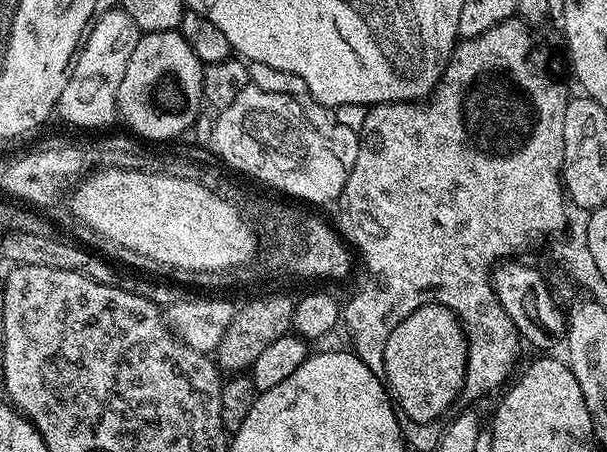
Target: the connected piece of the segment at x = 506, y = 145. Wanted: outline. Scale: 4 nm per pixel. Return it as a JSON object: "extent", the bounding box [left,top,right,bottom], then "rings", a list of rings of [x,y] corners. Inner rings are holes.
{"extent":[338,18,569,400],"rings":[[[512,18],[485,30],[485,34],[474,36],[468,40],[460,39],[451,51],[449,62],[443,68],[443,77],[435,91],[422,102],[406,104],[377,104],[368,111],[365,122],[359,134],[359,149],[357,162],[353,162],[353,170],[349,170],[349,178],[343,187],[341,205],[343,217],[338,227],[342,235],[363,255],[363,281],[359,289],[351,296],[348,304],[341,308],[341,324],[347,327],[351,335],[350,347],[355,355],[373,370],[373,374],[382,377],[383,355],[385,354],[386,339],[399,323],[405,321],[419,307],[426,304],[440,304],[448,307],[459,317],[460,323],[466,329],[466,339],[469,345],[469,363],[463,382],[462,399],[479,400],[490,394],[494,388],[502,389],[512,379],[511,367],[519,356],[521,337],[513,326],[509,314],[501,306],[493,287],[493,265],[496,262],[515,258],[518,252],[526,250],[530,244],[559,232],[567,224],[567,208],[569,201],[563,190],[563,155],[565,154],[565,106],[569,99],[566,92],[553,77],[547,73],[547,64],[541,53],[535,49],[535,40],[531,37],[532,29],[518,18]]]}

